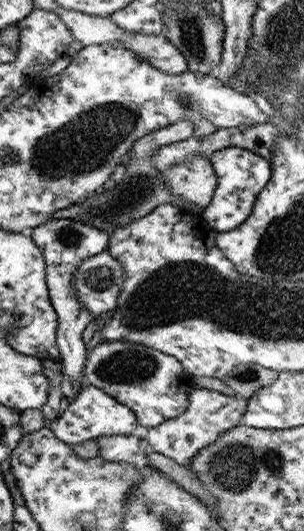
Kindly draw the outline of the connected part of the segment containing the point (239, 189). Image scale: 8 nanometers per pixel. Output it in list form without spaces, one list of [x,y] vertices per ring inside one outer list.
[[[227,147],[211,155],[210,159],[218,183],[211,205],[201,215],[216,232],[235,230],[252,216],[257,195],[272,179],[272,164],[265,157],[241,147]]]

